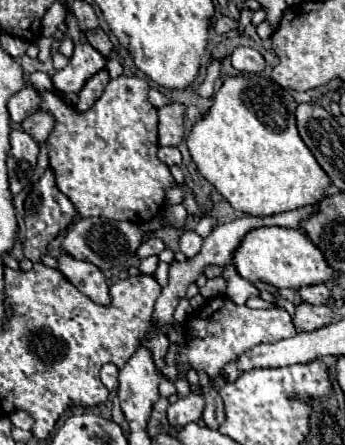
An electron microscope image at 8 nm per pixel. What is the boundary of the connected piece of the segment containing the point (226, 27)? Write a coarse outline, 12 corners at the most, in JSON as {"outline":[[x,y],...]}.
{"outline":[[226,16],[213,25],[217,34],[224,34],[238,27],[238,22]]}

